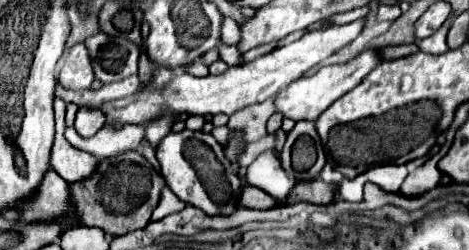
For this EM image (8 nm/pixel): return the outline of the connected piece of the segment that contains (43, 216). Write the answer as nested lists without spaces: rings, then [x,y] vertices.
[[[50,169],[50,173],[44,175],[44,181],[38,193],[18,209],[20,211],[18,215],[26,223],[60,221],[72,209],[74,209],[74,203],[70,201],[68,183],[62,177],[58,177],[56,171]]]

